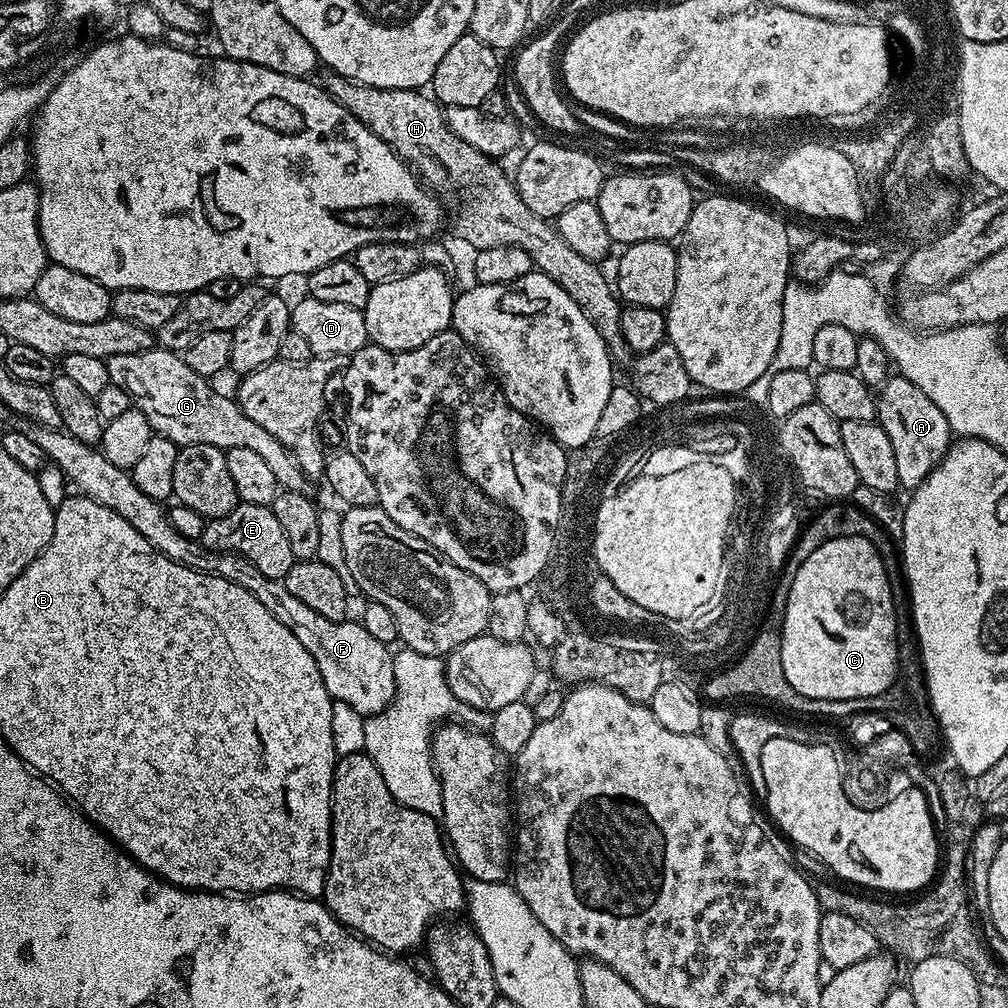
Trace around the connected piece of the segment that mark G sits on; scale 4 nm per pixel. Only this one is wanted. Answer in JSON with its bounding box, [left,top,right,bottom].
[107,346,309,492]

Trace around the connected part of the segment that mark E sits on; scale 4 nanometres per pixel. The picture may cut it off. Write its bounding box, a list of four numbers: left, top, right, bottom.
[202,502,294,580]

